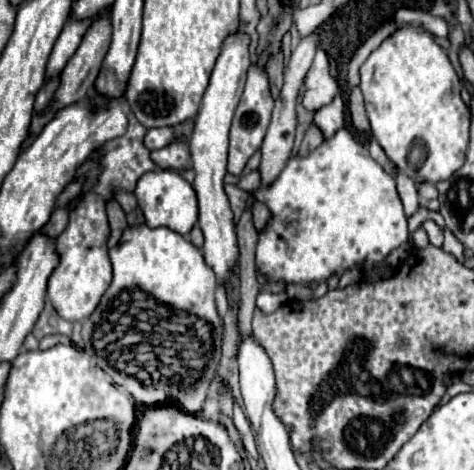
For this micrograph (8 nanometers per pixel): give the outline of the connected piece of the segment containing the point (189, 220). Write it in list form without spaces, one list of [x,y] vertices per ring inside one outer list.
[[[164,169],[164,171],[150,171],[146,173],[134,191],[138,205],[146,217],[148,227],[168,227],[180,235],[188,235],[190,229],[198,221],[198,201],[196,201],[196,191],[192,185],[176,171]]]

